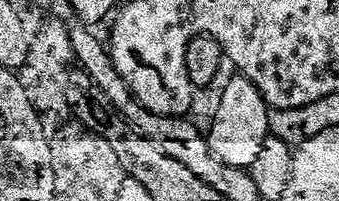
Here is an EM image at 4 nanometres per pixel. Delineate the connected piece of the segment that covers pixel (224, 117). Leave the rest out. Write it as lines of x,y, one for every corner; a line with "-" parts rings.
235,76
222,86
224,95
215,107
216,119
212,122
212,131
206,137
214,156
227,166
243,166
251,168
254,160
258,160
258,152
262,152
262,144
270,137
268,114
270,107
254,88
254,84
243,76

